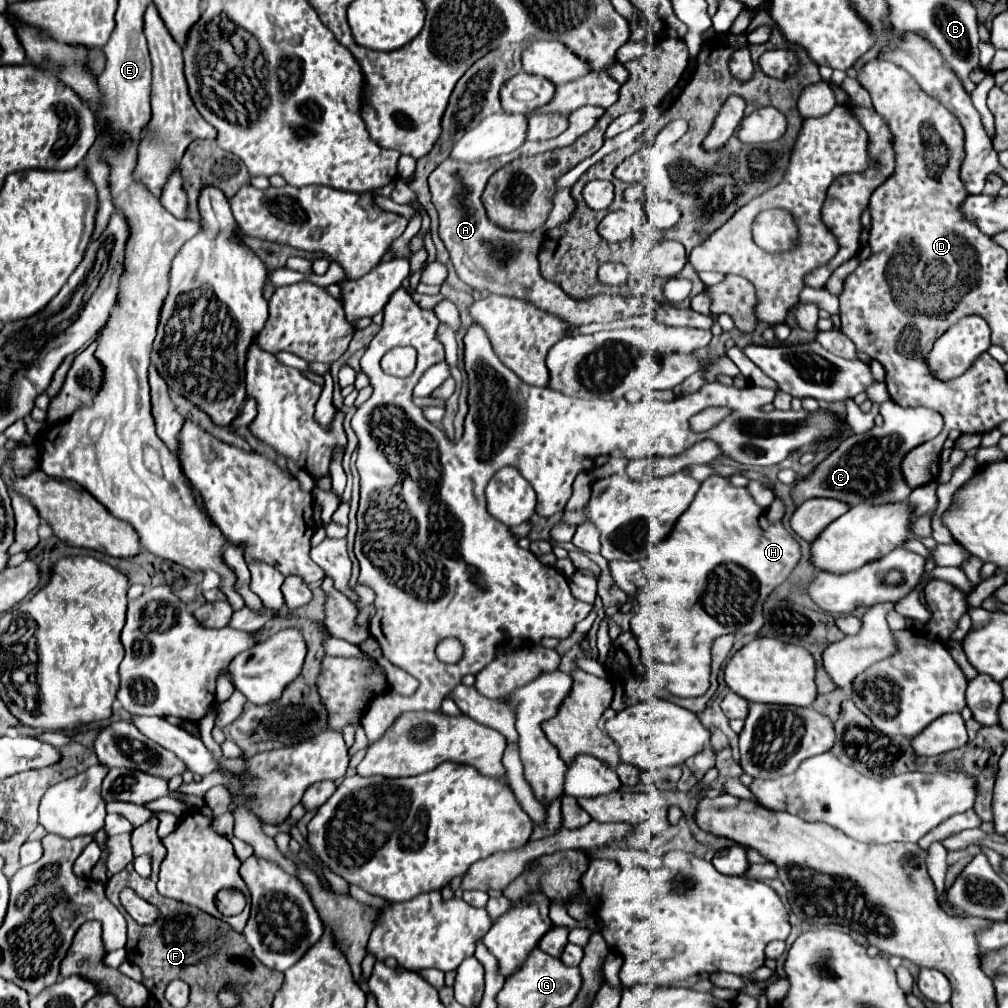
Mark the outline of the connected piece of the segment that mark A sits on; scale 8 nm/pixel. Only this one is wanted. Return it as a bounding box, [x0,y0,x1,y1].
[429,106,713,328]

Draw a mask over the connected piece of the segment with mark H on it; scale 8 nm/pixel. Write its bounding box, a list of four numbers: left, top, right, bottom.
[609,476,801,698]

